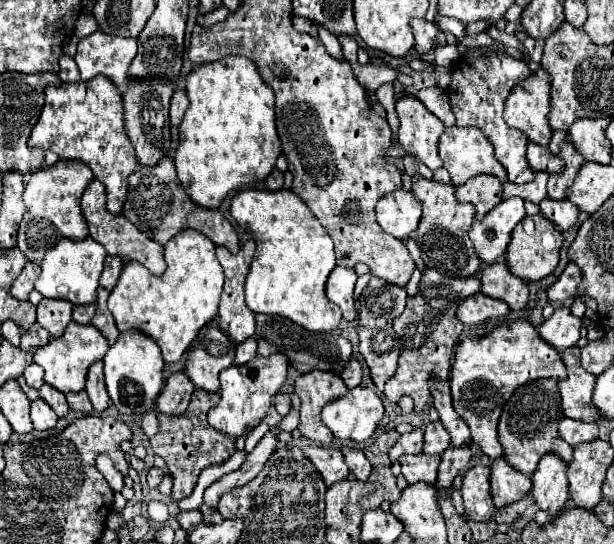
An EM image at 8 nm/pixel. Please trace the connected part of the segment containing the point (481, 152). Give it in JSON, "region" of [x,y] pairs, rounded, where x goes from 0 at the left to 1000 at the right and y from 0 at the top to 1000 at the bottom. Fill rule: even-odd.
{"region":[[[749,232],[726,235],[723,246],[717,250],[717,290],[723,298],[723,309],[733,316],[733,327],[736,327],[739,342],[756,338],[759,331],[765,331],[765,327],[772,327],[779,320],[801,320],[814,335],[827,331],[821,305],[805,287],[801,265],[775,235],[749,235]]]}

